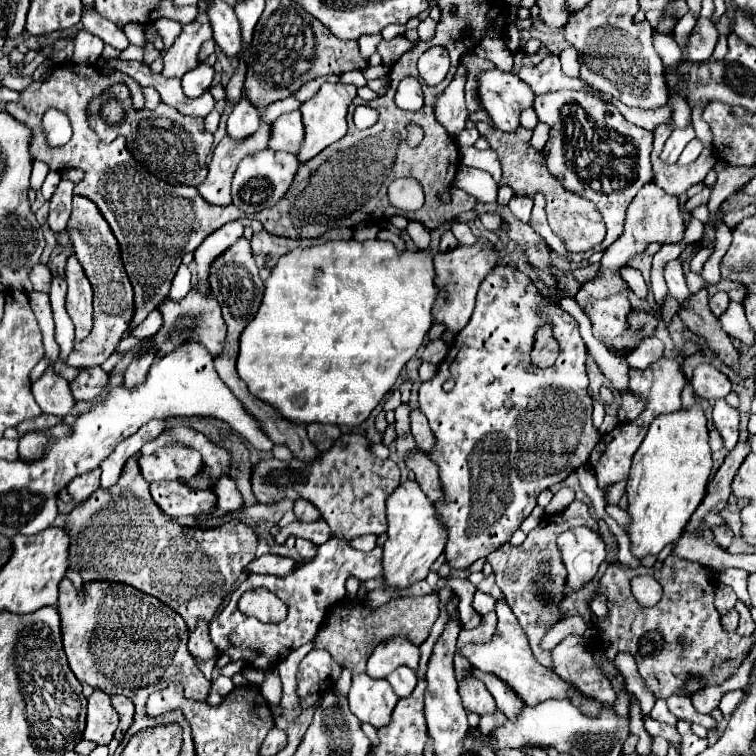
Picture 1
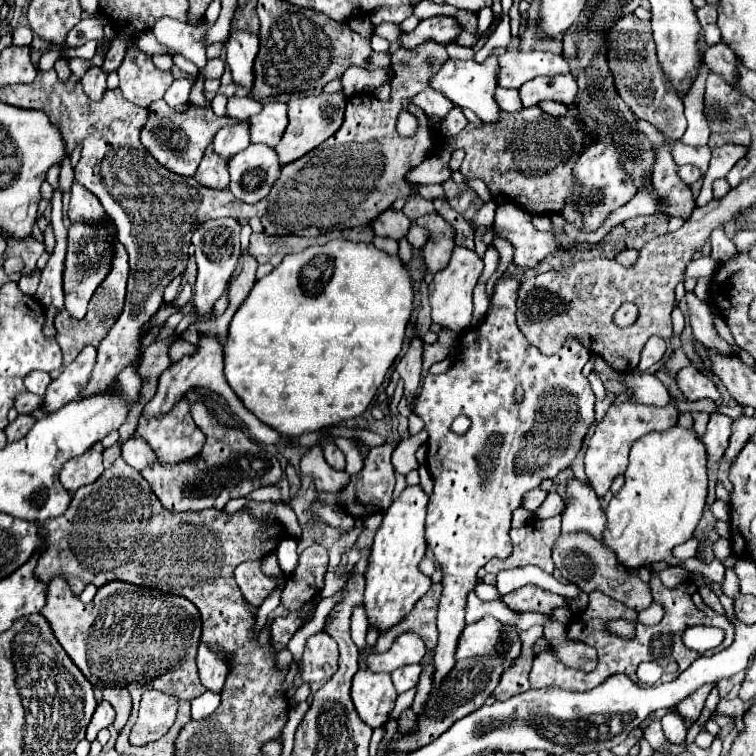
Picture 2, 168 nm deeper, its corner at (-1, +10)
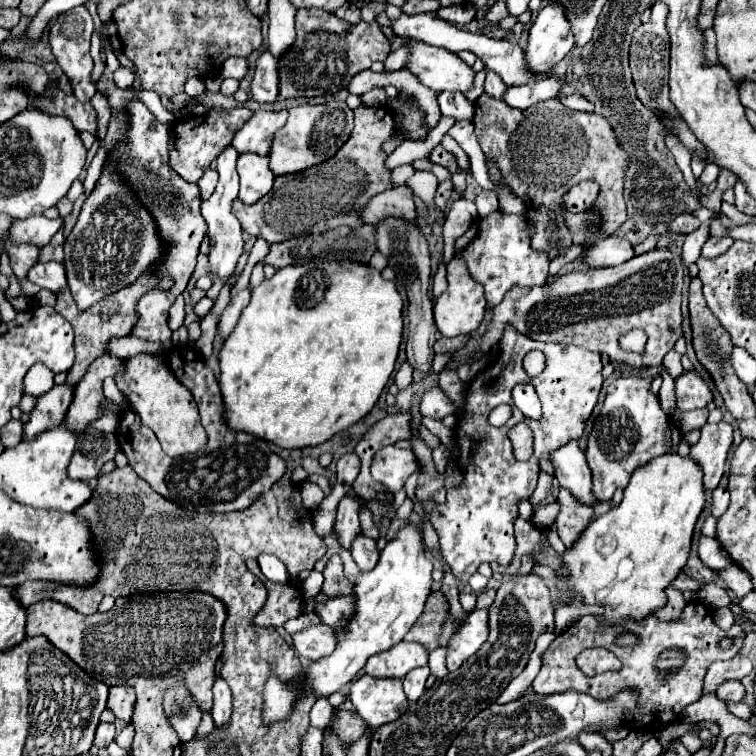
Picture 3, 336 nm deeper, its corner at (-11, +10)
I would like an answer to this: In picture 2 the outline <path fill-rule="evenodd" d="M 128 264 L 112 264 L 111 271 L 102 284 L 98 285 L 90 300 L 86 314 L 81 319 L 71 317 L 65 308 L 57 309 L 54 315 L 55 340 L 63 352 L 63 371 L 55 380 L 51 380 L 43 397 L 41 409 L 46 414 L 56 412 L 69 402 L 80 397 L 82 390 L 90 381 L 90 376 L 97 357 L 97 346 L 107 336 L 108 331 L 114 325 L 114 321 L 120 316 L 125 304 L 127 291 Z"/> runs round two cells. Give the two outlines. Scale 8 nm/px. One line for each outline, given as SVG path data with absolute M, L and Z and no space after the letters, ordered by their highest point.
M112 264L111 271L102 284L98 285L92 299L90 300L86 314L81 319L71 317L65 308L57 309L54 315L54 329L56 330L55 340L63 352L63 365L71 364L78 357L78 354L85 346L97 347L102 342L108 331L114 325L114 321L120 316L125 304L127 291L128 264Z
M85 346L78 357L63 367L55 380L51 380L43 397L41 409L46 414L56 412L69 402L80 397L82 390L90 381L97 357L97 347Z

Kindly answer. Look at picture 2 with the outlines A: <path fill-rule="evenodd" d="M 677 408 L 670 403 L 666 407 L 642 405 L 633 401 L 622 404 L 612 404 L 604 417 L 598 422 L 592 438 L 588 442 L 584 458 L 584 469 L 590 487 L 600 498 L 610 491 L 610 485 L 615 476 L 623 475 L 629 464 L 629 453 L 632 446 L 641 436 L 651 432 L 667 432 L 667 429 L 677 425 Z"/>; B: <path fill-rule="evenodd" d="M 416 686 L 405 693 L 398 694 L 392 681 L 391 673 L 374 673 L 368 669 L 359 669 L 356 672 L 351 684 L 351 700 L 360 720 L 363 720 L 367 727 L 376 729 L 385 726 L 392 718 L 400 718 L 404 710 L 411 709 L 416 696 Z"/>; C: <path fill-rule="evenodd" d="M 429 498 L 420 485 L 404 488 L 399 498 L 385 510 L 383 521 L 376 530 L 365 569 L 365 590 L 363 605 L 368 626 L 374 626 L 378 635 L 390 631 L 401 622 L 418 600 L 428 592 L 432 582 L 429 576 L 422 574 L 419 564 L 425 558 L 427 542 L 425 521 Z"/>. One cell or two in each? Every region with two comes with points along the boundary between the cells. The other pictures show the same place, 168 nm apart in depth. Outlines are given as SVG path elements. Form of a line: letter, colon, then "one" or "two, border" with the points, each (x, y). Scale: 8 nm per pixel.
A: one
B: two, border (398, 694), (395, 697), (394, 706), (387, 716), (388, 720)
C: one

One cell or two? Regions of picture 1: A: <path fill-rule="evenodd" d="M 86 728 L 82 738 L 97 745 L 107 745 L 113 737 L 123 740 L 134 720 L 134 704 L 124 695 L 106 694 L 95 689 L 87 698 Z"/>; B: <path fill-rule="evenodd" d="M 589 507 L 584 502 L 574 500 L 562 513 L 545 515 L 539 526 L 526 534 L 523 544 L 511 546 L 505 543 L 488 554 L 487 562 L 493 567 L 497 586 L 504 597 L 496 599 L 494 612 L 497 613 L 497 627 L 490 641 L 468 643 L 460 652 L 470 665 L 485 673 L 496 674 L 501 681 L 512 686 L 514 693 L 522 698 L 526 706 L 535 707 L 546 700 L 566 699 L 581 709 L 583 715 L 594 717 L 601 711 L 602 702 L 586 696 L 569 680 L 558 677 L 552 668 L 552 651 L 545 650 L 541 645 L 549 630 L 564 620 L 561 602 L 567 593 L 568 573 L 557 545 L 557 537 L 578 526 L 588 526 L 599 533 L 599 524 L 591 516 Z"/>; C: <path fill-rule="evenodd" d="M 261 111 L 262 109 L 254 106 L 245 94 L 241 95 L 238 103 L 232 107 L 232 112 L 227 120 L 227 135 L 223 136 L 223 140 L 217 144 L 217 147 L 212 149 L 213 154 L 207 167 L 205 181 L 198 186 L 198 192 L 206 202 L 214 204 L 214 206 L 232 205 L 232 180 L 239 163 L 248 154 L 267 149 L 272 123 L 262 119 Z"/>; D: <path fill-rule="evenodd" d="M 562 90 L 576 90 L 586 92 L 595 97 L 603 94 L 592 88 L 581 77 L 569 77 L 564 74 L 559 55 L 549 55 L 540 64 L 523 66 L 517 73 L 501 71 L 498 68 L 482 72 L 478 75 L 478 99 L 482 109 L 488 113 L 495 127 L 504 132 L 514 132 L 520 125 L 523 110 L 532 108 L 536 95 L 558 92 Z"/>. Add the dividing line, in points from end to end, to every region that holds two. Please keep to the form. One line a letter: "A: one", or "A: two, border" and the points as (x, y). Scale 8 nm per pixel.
A: two, border (112, 695), (111, 703), (117, 713), (118, 722), (113, 733), (114, 736)
B: two, border (504, 598), (508, 608), (528, 639), (533, 656), (542, 665), (551, 667)
C: two, border (263, 120), (255, 132), (241, 140), (235, 140), (227, 135)
D: two, border (515, 74), (529, 86), (535, 95)

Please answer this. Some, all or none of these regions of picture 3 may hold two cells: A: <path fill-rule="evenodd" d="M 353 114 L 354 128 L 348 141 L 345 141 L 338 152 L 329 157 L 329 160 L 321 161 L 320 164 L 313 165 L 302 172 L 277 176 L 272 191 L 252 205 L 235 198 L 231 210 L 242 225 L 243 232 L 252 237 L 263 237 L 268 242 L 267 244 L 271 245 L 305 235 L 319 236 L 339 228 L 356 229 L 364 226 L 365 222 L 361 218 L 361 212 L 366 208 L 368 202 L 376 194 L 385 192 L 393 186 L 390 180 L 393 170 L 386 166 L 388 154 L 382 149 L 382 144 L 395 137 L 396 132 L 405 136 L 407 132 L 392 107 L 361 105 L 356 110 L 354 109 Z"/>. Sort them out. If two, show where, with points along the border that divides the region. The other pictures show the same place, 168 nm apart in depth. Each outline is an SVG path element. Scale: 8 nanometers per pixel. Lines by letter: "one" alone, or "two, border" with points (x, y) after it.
A: one

